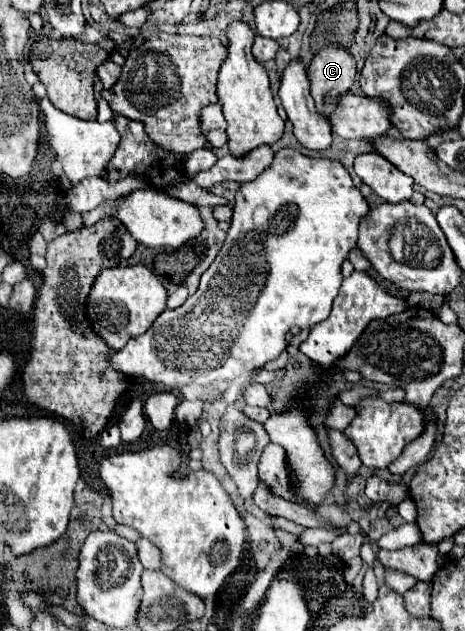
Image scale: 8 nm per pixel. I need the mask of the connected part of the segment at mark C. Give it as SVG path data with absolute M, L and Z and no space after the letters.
M322 49L308 67L308 79L312 83L310 93L316 103L316 111L322 117L330 117L342 95L346 95L356 79L356 63L344 49Z

